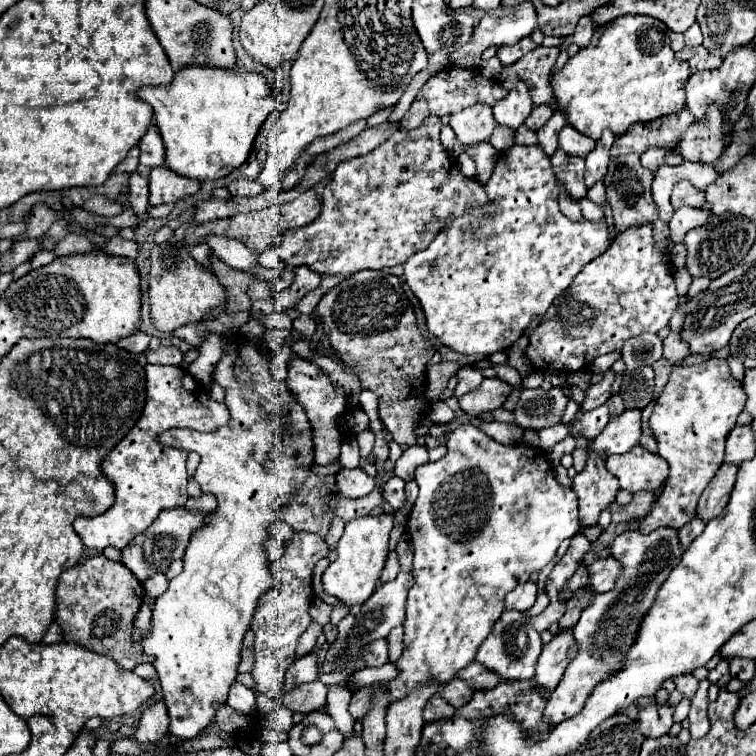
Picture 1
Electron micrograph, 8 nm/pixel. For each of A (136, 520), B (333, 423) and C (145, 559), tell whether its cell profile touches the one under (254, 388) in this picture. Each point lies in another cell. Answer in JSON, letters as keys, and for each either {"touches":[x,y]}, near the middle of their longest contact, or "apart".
{"A":{"touches":[192,429]},"B":{"touches":[306,416]},"C":{"touches":[191,534]}}

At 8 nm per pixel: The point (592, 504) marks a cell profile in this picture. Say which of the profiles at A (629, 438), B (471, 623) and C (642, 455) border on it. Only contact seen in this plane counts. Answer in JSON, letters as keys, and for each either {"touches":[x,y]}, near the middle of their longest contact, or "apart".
{"A":{"touches":[597,453]},"B":{"touches":[578,505]},"C":{"touches":[612,473]}}

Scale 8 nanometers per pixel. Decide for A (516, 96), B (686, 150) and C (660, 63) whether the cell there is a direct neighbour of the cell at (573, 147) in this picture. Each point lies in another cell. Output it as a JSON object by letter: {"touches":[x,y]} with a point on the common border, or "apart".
{"A":"apart","B":"apart","C":{"touches":[581,132]}}

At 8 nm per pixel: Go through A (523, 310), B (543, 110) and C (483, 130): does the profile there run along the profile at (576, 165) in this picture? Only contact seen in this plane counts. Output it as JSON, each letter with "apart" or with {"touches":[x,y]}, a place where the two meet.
{"A":{"touches":[553,169]},"B":"apart","C":"apart"}

